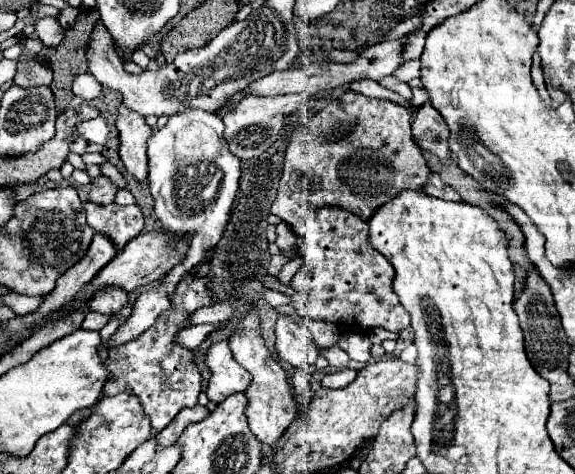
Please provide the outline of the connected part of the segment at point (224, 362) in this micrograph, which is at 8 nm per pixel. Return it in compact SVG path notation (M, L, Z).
M227 341L213 343L207 349L205 365L211 371L211 379L207 385L207 397L215 403L221 403L225 397L237 391L245 391L251 383L251 375L237 365Z

